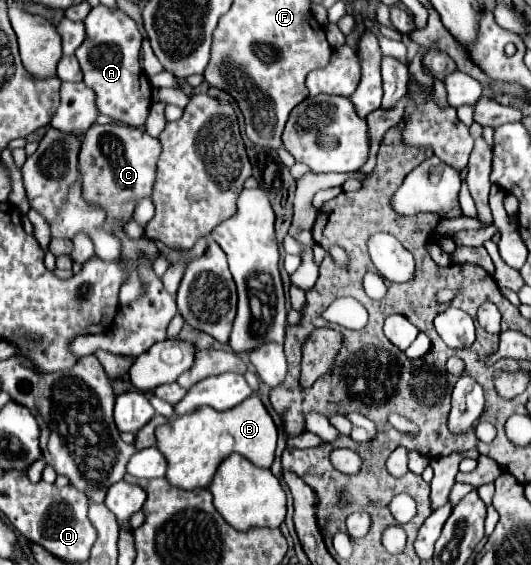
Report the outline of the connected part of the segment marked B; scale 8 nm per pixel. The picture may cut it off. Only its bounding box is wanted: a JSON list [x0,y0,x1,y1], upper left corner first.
[155,394,277,490]

